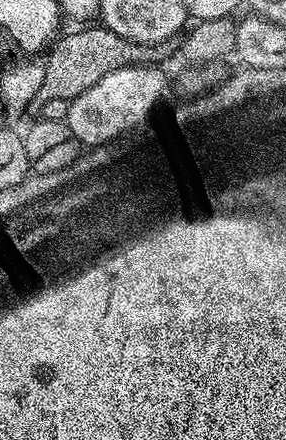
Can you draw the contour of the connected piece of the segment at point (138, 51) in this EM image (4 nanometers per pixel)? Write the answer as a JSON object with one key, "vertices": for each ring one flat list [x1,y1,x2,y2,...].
{"vertices":[[101,24,94,25,89,28,74,28,78,30,72,31,71,34,63,33,53,43,54,50,49,52,46,62,43,61,42,64,40,89,29,100,26,107,27,113,39,115,44,104,49,100,64,100,69,104,88,88,92,88,96,80,100,80,116,68,135,64,162,64,170,54,170,48,172,48,170,42,161,42,158,46,137,46,130,40,124,40,122,36,116,36,116,32,107,30]]}

